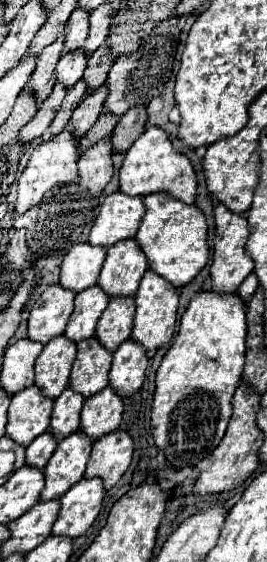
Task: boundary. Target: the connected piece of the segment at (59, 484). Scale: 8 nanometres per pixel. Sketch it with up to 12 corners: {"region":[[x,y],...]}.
{"region":[[76,431],[44,467],[40,501],[62,497],[84,477],[92,441]]}

